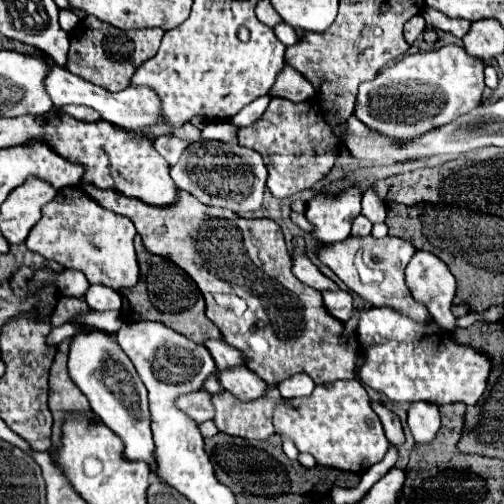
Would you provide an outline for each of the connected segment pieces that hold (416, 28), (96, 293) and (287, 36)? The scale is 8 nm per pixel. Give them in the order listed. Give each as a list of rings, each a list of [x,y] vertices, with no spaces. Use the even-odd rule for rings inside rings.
[[[422,14],[412,16],[412,18],[404,24],[404,38],[406,38],[406,42],[412,44],[412,42],[424,32],[424,28],[426,28],[426,22],[424,22]]]
[[[90,286],[86,292],[86,302],[94,310],[120,310],[122,306],[120,294],[104,286]]]
[[[282,22],[280,26],[276,26],[274,34],[278,36],[278,40],[280,40],[284,46],[294,46],[294,44],[298,42],[296,30],[292,30],[292,26],[288,26],[288,24],[284,24],[284,22]]]

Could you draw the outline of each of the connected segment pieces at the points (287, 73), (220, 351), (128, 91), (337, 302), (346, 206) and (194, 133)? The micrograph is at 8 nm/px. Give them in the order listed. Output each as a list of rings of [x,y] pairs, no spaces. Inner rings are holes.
[[[286,64],[280,72],[280,78],[276,78],[276,86],[272,86],[270,94],[290,98],[292,102],[304,102],[308,98],[314,98],[316,92],[308,78],[304,78],[298,70],[292,70],[292,66]]]
[[[212,340],[212,342],[204,342],[218,366],[218,370],[230,370],[236,366],[246,366],[246,358],[244,354],[240,354],[240,350],[232,348],[230,344],[222,342],[222,340]]]
[[[46,62],[48,66],[48,74],[44,78],[44,88],[48,92],[48,96],[52,98],[52,102],[56,106],[64,106],[64,104],[82,104],[82,106],[90,106],[94,108],[96,112],[100,112],[100,116],[120,128],[130,128],[130,130],[136,130],[136,128],[142,128],[142,126],[152,126],[158,122],[158,112],[160,112],[160,102],[156,98],[156,94],[148,88],[134,88],[134,86],[128,86],[120,92],[108,92],[68,70],[64,70],[62,66],[54,64],[54,62]]]
[[[338,290],[338,292],[322,292],[324,296],[324,304],[328,308],[328,312],[338,318],[340,322],[348,322],[350,314],[352,314],[352,294]]]
[[[358,186],[348,188],[338,198],[322,194],[314,196],[304,214],[314,226],[314,240],[320,244],[334,244],[348,238],[352,220],[360,214],[360,198],[362,192]]]
[[[187,122],[182,128],[174,130],[172,134],[188,141],[189,144],[201,141],[200,130],[190,122]]]

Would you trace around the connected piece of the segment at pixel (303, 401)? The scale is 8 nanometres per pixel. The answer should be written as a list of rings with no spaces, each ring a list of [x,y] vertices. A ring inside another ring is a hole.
[[[358,380],[316,386],[308,398],[280,398],[274,408],[274,428],[290,438],[300,452],[308,452],[320,466],[362,474],[380,462],[390,448],[380,418],[370,406],[370,396]]]

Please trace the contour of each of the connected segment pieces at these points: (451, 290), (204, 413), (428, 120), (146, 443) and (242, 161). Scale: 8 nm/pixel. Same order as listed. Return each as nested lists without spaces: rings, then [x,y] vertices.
[[[416,252],[406,266],[406,284],[414,300],[428,308],[442,330],[452,332],[456,328],[456,318],[450,312],[456,294],[456,278],[440,258],[428,252]]]
[[[206,390],[178,396],[176,406],[198,424],[214,418],[214,408],[212,408],[212,402],[210,402],[210,394]]]
[[[442,46],[430,52],[408,54],[396,60],[394,64],[386,66],[384,70],[380,70],[380,74],[376,74],[372,82],[364,82],[358,90],[354,116],[360,122],[364,122],[370,130],[386,138],[414,140],[436,128],[450,124],[458,116],[480,106],[482,92],[484,92],[484,62],[476,62],[476,58],[468,58],[468,54],[464,54],[464,48],[460,46]]]
[[[102,332],[92,334],[76,334],[70,344],[70,358],[68,358],[68,372],[74,384],[86,394],[90,408],[96,416],[124,442],[126,456],[130,460],[144,460],[150,470],[158,472],[156,462],[156,444],[150,430],[150,410],[148,410],[148,396],[146,386],[140,382],[136,368],[132,366],[130,358],[120,350],[118,342]]]
[[[242,148],[238,152],[238,160],[232,160],[234,164],[188,164],[186,154],[176,162],[176,166],[170,168],[170,176],[174,184],[180,190],[190,192],[194,198],[198,198],[202,204],[208,206],[220,206],[220,208],[230,208],[236,214],[242,212],[256,212],[262,206],[264,190],[266,190],[266,180],[268,180],[268,170],[254,150]]]

